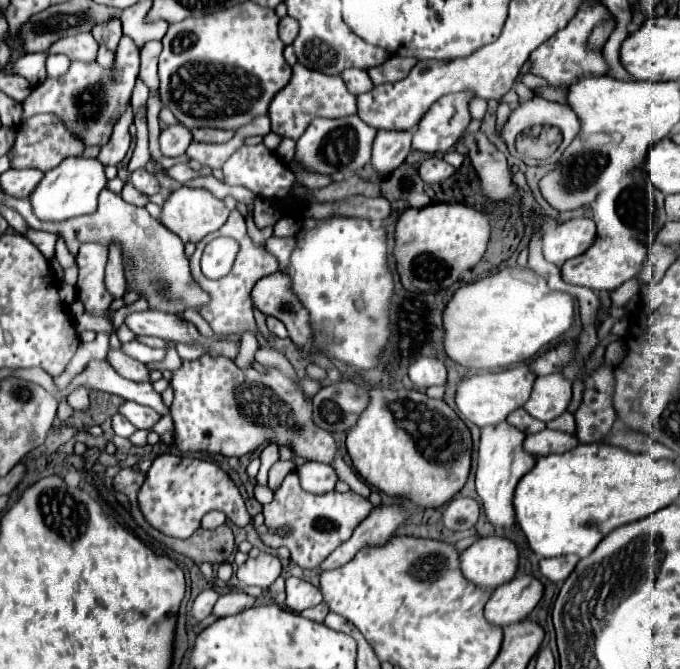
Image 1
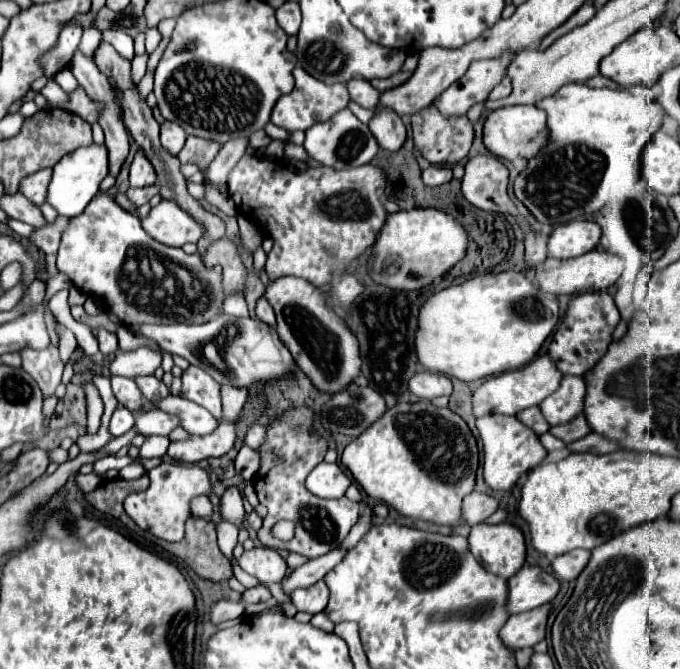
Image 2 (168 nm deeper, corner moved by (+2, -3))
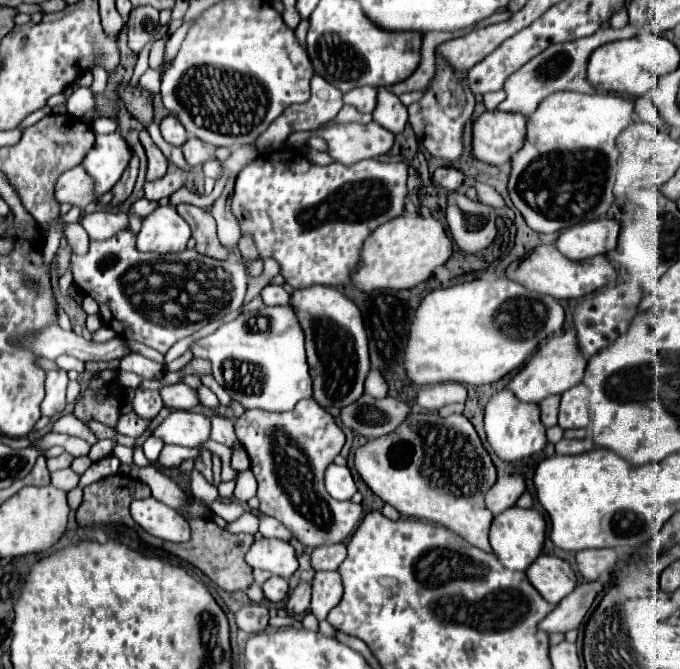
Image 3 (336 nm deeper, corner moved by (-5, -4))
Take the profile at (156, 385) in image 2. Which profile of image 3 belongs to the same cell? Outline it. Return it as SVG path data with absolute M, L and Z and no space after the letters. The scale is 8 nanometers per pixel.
M182 382L162 386L160 396L164 400L164 406L170 408L170 410L190 410L190 408L198 406L196 392L190 386L182 384Z

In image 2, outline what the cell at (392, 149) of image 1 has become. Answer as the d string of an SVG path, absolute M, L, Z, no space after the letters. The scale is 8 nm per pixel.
M377 107L377 115L369 121L369 129L385 151L397 151L405 143L405 123L395 111L389 111L389 107Z

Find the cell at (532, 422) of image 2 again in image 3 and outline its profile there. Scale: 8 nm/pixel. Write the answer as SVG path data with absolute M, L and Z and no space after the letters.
M550 396L550 400L542 400L540 406L540 420L544 426L554 426L556 424L556 416L558 416L558 404L560 404L560 396Z

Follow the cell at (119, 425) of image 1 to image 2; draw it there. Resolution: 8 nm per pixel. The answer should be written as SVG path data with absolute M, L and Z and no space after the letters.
M117 407L115 413L113 413L113 417L111 417L109 433L111 433L113 437L119 437L119 435L127 433L127 431L133 427L133 423L135 423L133 413L131 413L129 409L125 409L125 407Z

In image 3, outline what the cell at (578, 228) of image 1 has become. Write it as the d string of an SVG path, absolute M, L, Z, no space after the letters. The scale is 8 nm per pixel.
M610 218L578 224L564 230L558 236L556 248L570 260L586 260L614 250L618 240L618 230L620 224Z

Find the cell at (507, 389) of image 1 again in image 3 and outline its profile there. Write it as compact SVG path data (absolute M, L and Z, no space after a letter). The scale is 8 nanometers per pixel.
M568 330L558 336L552 336L544 346L540 346L538 352L530 358L530 362L510 380L510 384L506 388L520 402L538 404L540 400L554 396L554 394L562 394L564 390L582 382L584 368L586 368L586 360L580 356L580 352L576 348L576 334L572 330Z

